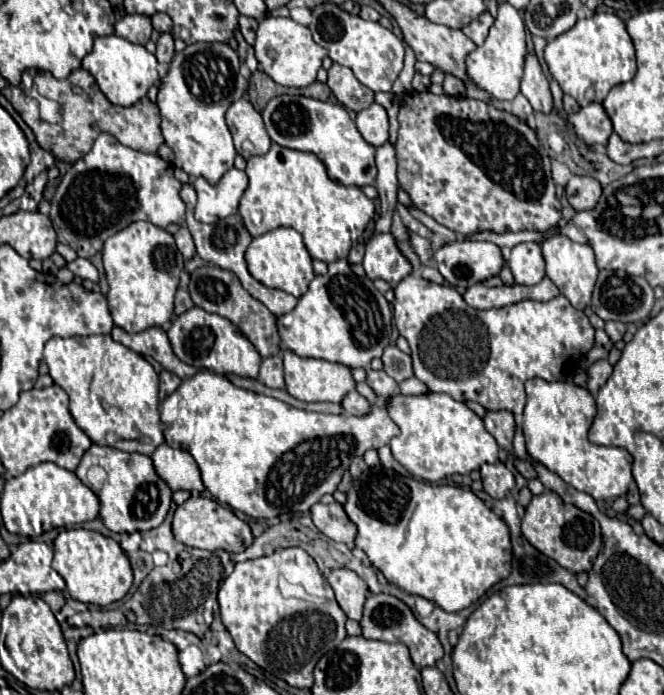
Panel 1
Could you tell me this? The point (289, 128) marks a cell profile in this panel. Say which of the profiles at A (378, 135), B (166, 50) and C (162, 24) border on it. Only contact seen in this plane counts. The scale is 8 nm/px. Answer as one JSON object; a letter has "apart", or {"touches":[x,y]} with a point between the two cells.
{"A":{"touches":[361,135]},"B":"apart","C":"apart"}

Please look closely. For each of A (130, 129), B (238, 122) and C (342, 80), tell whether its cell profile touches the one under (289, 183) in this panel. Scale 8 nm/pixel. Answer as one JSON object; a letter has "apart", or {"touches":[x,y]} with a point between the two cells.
{"A":"apart","B":{"touches":[262,154]},"C":"apart"}

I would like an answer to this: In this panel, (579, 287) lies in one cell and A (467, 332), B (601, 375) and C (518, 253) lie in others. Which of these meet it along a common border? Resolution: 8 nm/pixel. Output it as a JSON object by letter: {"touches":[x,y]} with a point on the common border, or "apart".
{"A":{"touches":[570,302]},"B":"apart","C":{"touches":[544,259]}}

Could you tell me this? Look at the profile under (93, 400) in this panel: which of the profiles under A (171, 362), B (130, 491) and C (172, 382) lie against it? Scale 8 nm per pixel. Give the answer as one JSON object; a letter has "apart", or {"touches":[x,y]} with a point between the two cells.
{"A":{"touches":[125,346]},"B":{"touches":[121,450]},"C":{"touches":[158,387]}}

